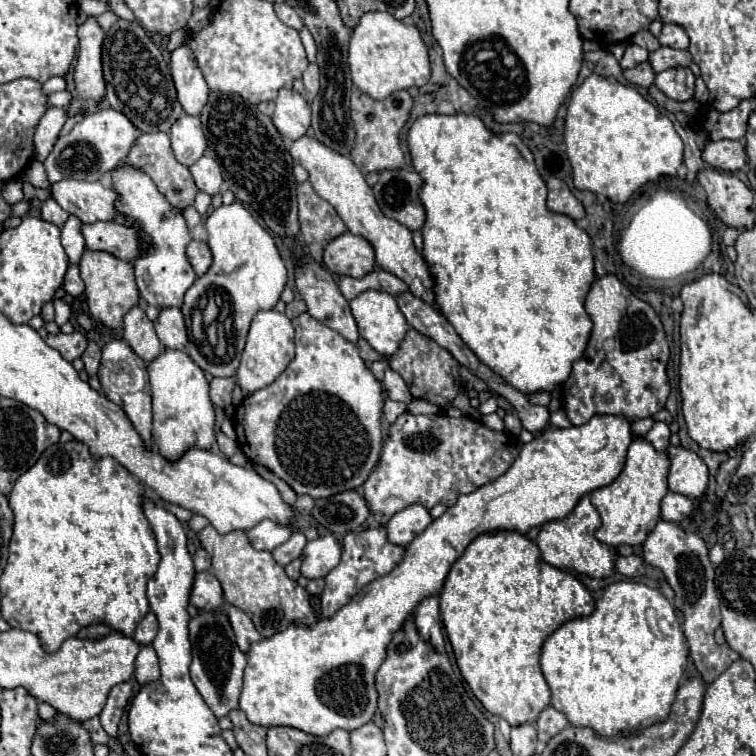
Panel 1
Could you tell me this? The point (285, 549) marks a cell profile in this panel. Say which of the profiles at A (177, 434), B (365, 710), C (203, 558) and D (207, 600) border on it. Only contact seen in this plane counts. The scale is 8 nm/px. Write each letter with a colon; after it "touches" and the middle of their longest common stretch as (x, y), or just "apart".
A: apart
B: apart
C: apart
D: apart

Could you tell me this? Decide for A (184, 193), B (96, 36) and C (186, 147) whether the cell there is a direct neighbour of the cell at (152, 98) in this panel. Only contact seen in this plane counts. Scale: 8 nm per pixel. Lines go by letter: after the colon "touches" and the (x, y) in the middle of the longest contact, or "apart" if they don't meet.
A: touches (154, 132)
B: touches (101, 66)
C: touches (175, 121)

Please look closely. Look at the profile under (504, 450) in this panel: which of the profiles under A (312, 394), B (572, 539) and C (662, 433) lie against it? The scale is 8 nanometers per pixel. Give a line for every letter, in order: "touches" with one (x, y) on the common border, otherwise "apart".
A: touches (375, 465)
B: apart
C: apart

